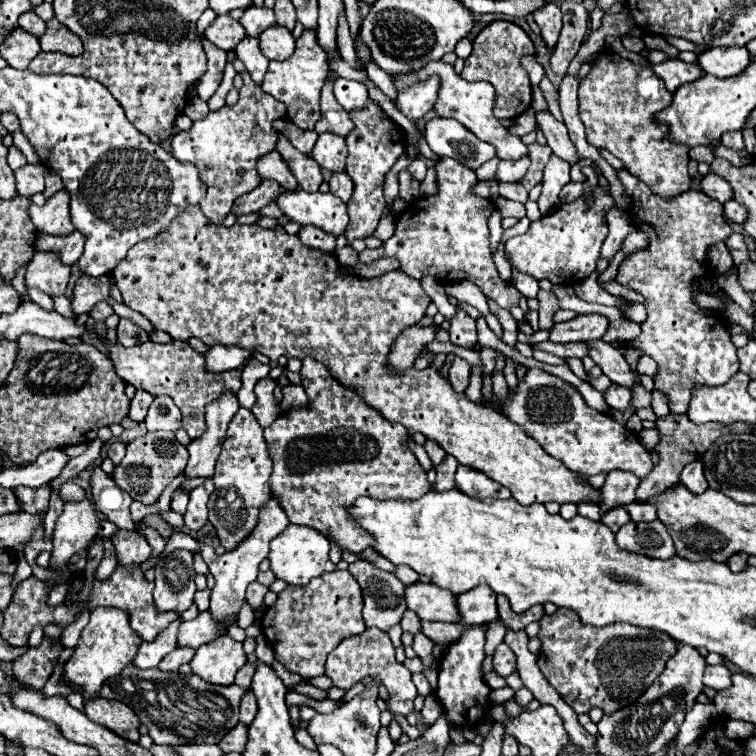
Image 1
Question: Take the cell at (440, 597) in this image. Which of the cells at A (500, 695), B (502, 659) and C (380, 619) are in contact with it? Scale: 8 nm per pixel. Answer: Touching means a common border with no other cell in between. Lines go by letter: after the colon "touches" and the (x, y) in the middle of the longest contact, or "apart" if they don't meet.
A: apart
B: apart
C: touches (403, 597)

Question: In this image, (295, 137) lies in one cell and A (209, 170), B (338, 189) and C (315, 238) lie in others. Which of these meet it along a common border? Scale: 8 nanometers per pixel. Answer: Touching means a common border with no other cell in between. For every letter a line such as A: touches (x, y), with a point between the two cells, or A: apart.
A: touches (274, 120)
B: apart
C: apart

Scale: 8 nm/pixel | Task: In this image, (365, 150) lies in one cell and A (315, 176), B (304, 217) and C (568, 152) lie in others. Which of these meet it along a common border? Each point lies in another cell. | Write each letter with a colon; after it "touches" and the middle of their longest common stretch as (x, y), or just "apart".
A: apart
B: touches (348, 218)
C: apart

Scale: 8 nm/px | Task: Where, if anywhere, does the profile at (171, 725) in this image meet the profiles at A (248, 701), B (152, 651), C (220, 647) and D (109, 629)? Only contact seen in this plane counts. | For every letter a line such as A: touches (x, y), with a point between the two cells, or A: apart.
A: touches (239, 704)
B: touches (143, 668)
C: touches (212, 682)
D: touches (112, 676)

